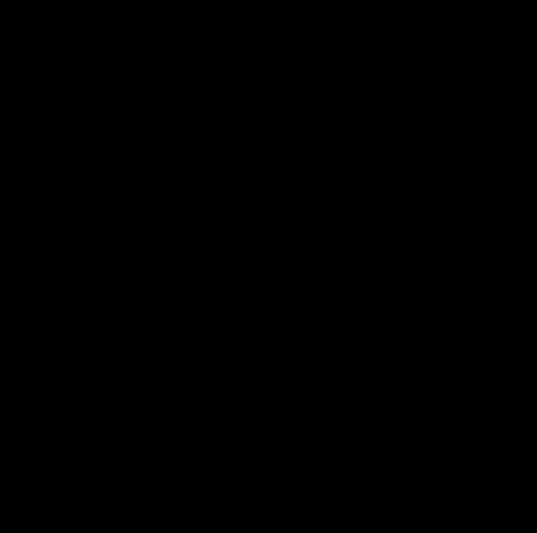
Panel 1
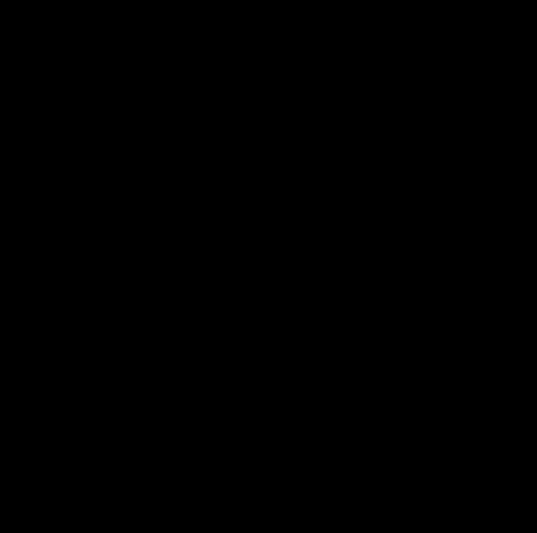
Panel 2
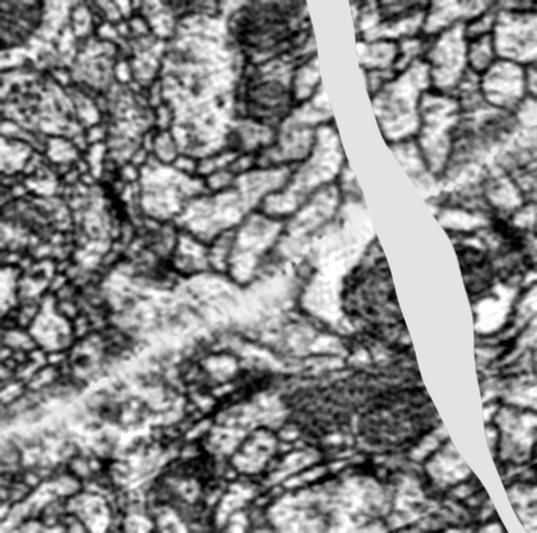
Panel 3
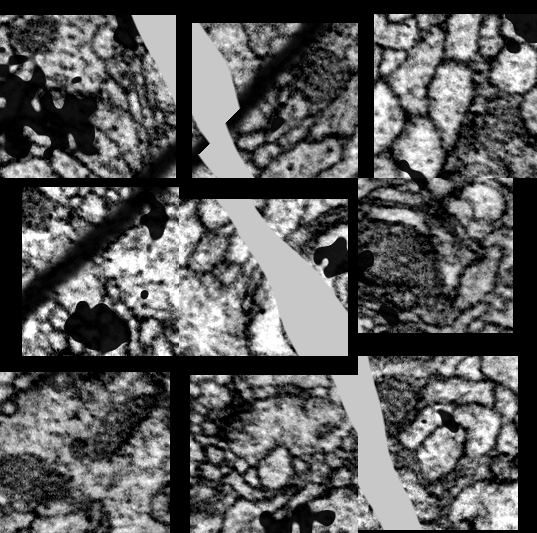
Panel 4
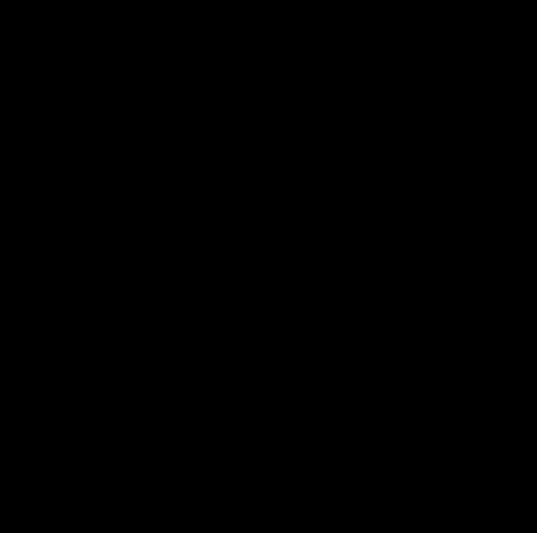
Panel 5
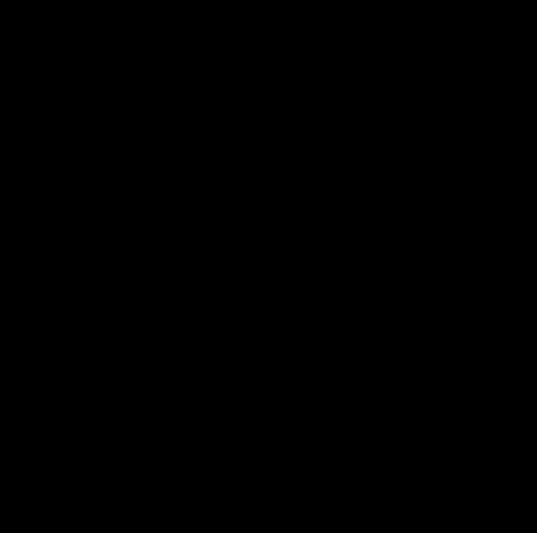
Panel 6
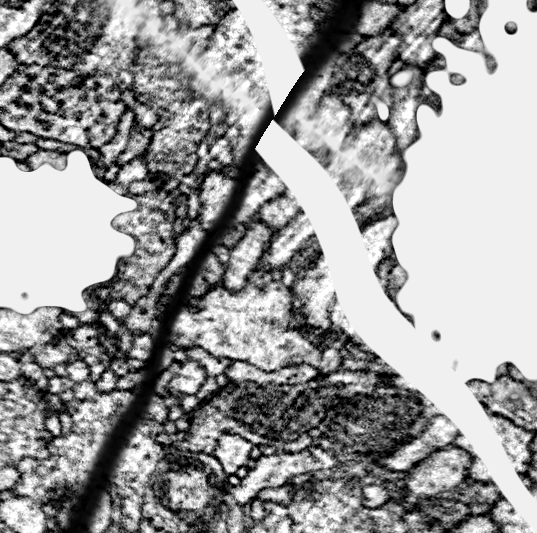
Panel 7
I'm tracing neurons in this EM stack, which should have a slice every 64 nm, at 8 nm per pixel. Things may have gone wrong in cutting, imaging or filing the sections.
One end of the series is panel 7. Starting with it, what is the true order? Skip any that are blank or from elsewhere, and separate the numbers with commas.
7, 3, 4

